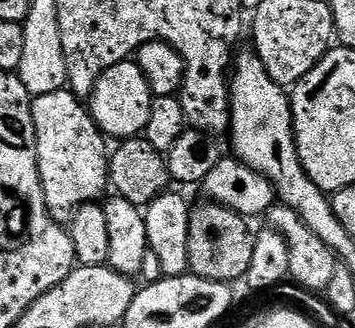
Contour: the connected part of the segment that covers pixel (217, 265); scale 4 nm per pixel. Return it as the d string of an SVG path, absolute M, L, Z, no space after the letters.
M204 202L189 213L189 233L187 234L187 258L189 272L211 282L232 285L233 280L244 281L251 266L254 229L249 229L250 221L223 206Z

